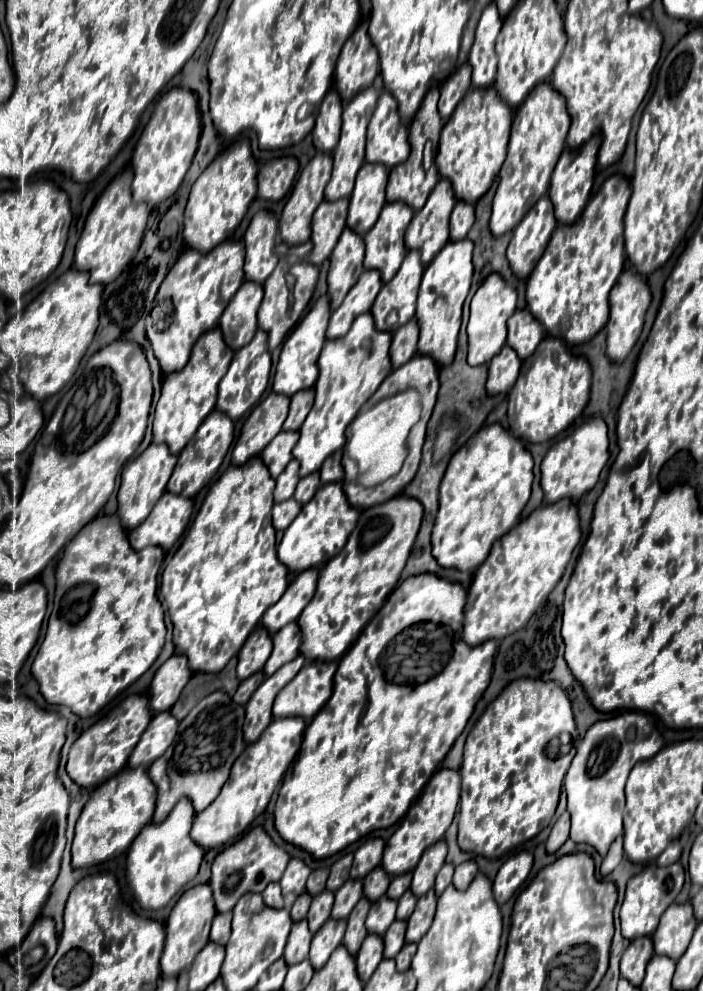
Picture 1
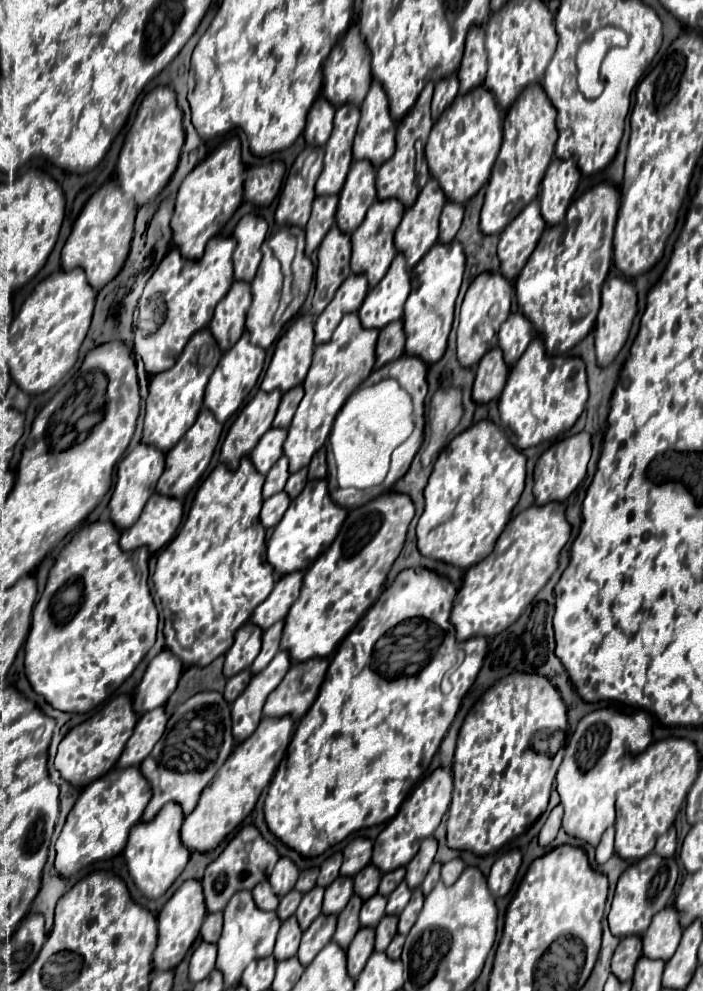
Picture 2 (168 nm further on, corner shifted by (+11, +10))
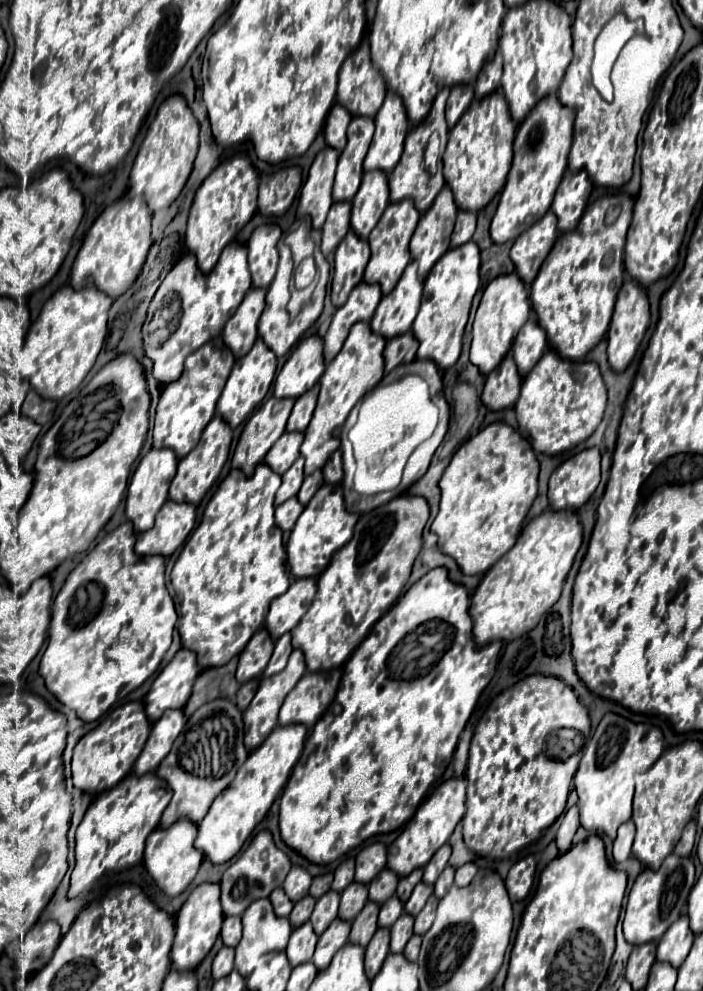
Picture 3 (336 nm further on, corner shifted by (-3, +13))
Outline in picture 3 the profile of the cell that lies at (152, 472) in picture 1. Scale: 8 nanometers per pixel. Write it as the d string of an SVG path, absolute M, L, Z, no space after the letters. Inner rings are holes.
M151 449L139 461L129 483L129 493L127 493L127 503L125 503L125 515L133 521L135 531L149 531L153 527L157 511L167 501L167 491L169 491L171 479L175 477L175 471L177 471L177 457L171 449Z

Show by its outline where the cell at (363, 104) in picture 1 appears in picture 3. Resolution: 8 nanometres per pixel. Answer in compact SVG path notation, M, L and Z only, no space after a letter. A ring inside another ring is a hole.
M353 117L347 129L347 147L339 157L333 201L351 201L361 185L363 177L363 159L367 155L375 125L371 117Z

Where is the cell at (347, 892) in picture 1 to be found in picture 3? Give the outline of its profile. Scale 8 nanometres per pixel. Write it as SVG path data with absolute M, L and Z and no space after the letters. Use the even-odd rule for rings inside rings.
M351 883L351 887L347 887L341 893L339 919L353 921L355 915L359 915L359 911L365 907L365 903L367 903L367 885L363 885L363 883Z

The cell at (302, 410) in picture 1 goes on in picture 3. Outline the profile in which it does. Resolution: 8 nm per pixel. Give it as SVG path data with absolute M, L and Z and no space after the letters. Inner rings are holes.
M315 385L311 391L307 391L307 395L301 395L295 401L291 419L287 423L287 431L305 431L307 429L307 425L313 417L315 405L317 405L317 395L319 395L319 385Z

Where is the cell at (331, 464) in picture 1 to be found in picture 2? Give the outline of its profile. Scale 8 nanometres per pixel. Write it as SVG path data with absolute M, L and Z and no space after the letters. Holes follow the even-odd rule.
M321 448L309 464L309 478L319 480L319 478L325 478L325 476L327 476L327 462L325 462L325 448Z

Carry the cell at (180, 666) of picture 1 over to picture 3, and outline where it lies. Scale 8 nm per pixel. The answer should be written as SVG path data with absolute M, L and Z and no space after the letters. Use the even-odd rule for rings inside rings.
M179 649L171 663L157 675L145 697L145 713L149 721L159 721L167 709L183 709L191 697L197 675L199 667L195 653Z

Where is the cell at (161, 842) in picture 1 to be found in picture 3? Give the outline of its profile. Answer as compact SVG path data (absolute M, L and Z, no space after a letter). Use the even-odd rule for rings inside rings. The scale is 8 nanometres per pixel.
M187 819L175 821L169 829L155 829L147 837L145 867L147 867L149 875L153 877L153 881L159 885L159 889L163 893L167 893L169 897L177 897L179 893L183 893L187 889L187 885L197 875L197 869L199 869L199 865L203 861L203 855L201 855L201 851L197 851L193 847L195 837L197 837L197 825L193 825Z

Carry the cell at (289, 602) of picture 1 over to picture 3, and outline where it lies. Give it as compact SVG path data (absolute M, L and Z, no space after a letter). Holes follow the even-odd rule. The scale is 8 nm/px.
M295 579L287 593L271 601L265 629L269 631L273 641L279 639L283 633L289 633L301 621L301 617L313 603L315 591L315 579Z

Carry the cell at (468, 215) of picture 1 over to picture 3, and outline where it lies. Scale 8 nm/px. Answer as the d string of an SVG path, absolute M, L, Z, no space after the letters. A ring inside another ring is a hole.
M459 211L457 223L455 223L455 231L451 235L451 247L453 249L465 245L467 241L471 241L471 237L475 233L475 221L477 221L475 213L471 213L471 211Z

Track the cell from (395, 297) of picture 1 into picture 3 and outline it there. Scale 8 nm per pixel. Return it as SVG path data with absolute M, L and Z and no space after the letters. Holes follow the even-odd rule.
M415 263L407 265L397 287L385 295L371 319L371 329L385 339L399 337L407 333L417 317L423 295L423 283L417 277Z

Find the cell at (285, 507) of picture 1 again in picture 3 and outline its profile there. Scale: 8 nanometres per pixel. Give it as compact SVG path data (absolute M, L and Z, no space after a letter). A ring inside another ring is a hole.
M295 497L295 499L289 499L287 503L283 503L275 509L275 521L283 531L291 531L301 513L303 513L303 505Z

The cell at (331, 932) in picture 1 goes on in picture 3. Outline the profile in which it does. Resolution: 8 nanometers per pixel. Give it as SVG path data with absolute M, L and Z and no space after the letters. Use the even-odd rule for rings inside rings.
M335 919L335 923L331 923L331 927L319 937L319 943L317 943L317 949L315 949L315 955L313 955L313 963L319 971L327 969L333 955L347 943L349 931L351 931L349 921Z

